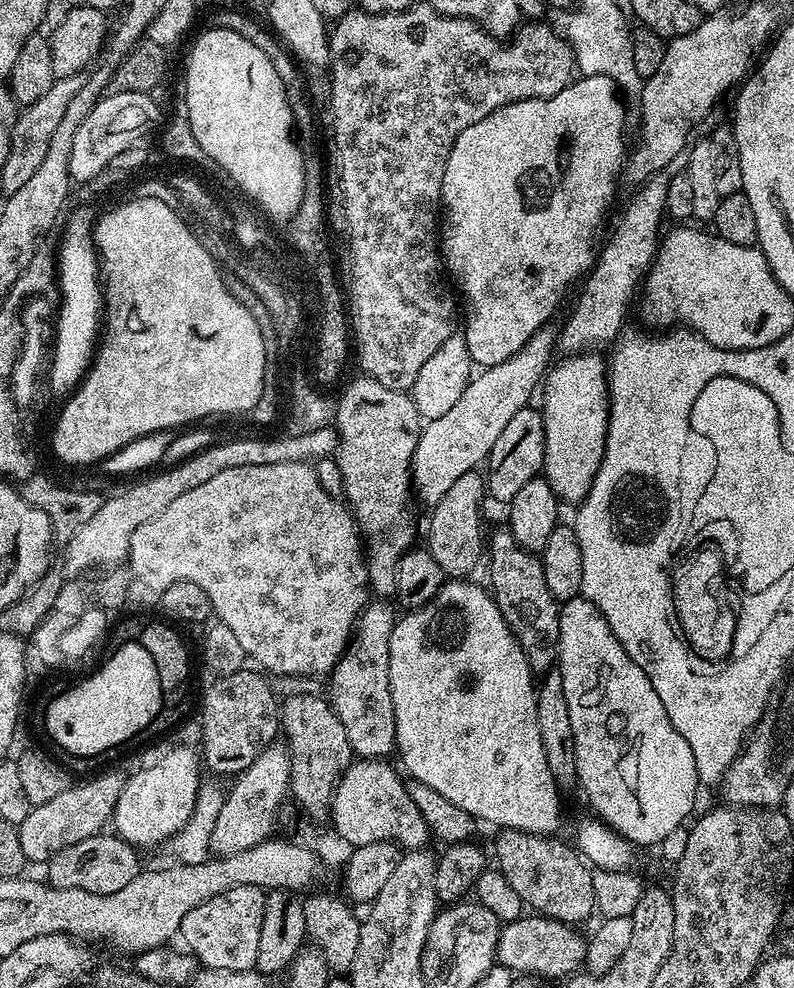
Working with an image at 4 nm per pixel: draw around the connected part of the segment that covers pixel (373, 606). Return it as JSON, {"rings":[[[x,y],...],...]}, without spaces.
{"rings":[[[376,598],[360,613],[348,648],[327,677],[326,699],[346,726],[346,738],[360,758],[388,758],[396,747],[394,702],[390,698],[390,634],[398,612],[388,604],[387,599]]]}

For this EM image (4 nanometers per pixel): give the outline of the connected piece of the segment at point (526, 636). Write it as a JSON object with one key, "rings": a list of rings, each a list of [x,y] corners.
{"rings":[[[500,526],[496,533],[486,540],[486,568],[492,599],[504,621],[510,626],[514,638],[526,654],[533,673],[553,671],[560,650],[560,604],[546,586],[546,574],[542,574],[542,562],[535,552],[527,552],[514,538],[506,526]]]}

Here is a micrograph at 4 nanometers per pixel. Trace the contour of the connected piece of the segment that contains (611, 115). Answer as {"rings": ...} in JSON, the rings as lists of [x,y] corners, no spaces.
{"rings":[[[581,75],[573,79],[558,94],[541,100],[523,100],[502,106],[494,110],[482,122],[474,122],[454,142],[450,150],[450,158],[446,162],[444,175],[444,194],[442,197],[442,227],[438,232],[438,247],[442,253],[442,264],[445,269],[452,271],[460,292],[464,295],[462,308],[468,311],[464,320],[464,347],[467,355],[479,366],[489,368],[498,362],[506,362],[522,346],[526,346],[528,339],[549,323],[548,320],[556,312],[556,307],[564,300],[568,287],[579,281],[591,269],[597,255],[596,231],[604,224],[604,215],[616,196],[616,179],[622,176],[622,169],[626,163],[626,148],[624,152],[624,104],[621,93],[615,82],[604,76]]]}

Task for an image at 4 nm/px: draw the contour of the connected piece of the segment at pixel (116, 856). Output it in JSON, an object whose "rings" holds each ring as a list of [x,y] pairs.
{"rings":[[[97,834],[82,842],[74,842],[74,846],[66,846],[66,850],[58,850],[52,859],[47,861],[47,883],[62,890],[86,890],[90,894],[115,894],[122,886],[134,882],[134,878],[142,870],[142,864],[136,857],[137,849],[121,840],[115,834]]]}

